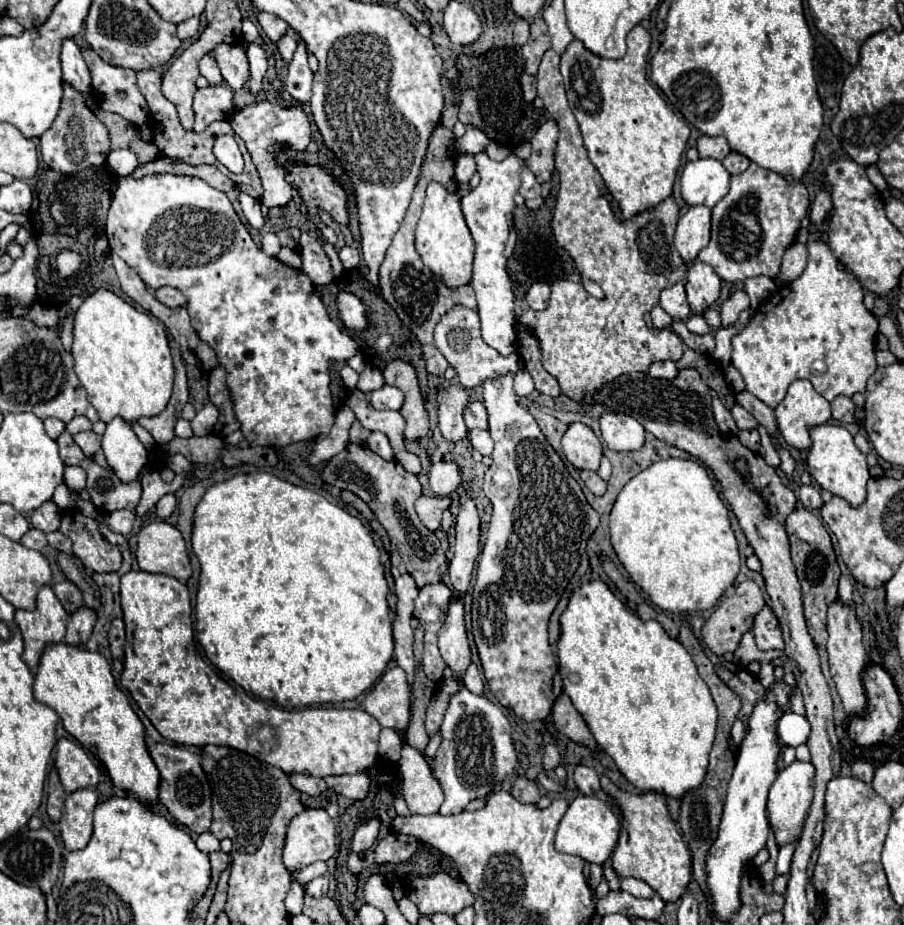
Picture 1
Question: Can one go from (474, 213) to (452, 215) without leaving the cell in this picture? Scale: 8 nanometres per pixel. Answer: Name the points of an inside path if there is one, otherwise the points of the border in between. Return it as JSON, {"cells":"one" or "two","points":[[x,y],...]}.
{"cells":"two","points":[[461,198],[463,215],[475,242],[475,258],[469,284]]}

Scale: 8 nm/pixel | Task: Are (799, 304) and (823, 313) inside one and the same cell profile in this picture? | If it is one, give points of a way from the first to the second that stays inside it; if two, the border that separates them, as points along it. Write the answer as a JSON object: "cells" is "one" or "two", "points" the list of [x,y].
{"cells":"one","points":[[812,304]]}

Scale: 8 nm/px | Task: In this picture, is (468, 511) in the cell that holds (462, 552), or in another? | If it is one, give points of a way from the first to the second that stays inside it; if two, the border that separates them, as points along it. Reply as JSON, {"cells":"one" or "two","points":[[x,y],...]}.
{"cells":"one","points":[[463,532]]}

